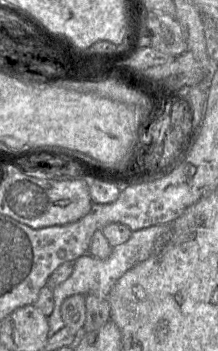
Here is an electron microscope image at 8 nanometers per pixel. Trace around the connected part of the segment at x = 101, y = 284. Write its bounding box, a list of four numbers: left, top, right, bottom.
[48,224,170,335]

